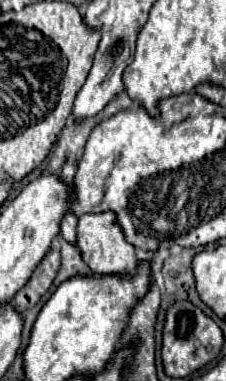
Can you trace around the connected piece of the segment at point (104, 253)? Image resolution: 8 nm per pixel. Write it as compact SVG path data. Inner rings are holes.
M114 212L100 214L84 214L78 218L78 248L82 250L84 262L90 266L94 274L122 274L128 276L136 268L136 252L134 246L126 242L124 232L116 220Z

